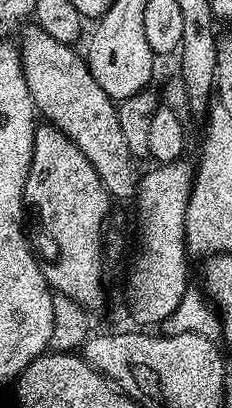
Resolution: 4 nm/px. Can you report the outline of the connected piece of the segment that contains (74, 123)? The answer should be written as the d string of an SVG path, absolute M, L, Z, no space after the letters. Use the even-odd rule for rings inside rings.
M30 28L23 33L21 56L25 83L38 116L44 122L56 125L66 137L77 143L81 155L93 163L93 171L97 171L112 198L134 198L139 190L140 162L129 151L125 135L121 135L121 119L116 102L101 91L78 48L57 43L53 35L47 35L41 28Z

